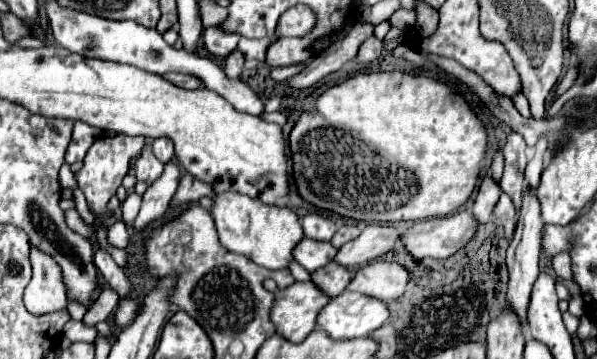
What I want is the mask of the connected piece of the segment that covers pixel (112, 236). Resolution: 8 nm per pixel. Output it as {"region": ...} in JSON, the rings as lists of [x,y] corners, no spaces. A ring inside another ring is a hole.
{"region":[[[117,221],[117,223],[113,223],[111,227],[109,227],[109,241],[113,243],[113,245],[117,245],[117,247],[127,247],[127,243],[129,243],[129,233],[127,233],[127,227],[125,227],[125,223],[123,221]]]}

